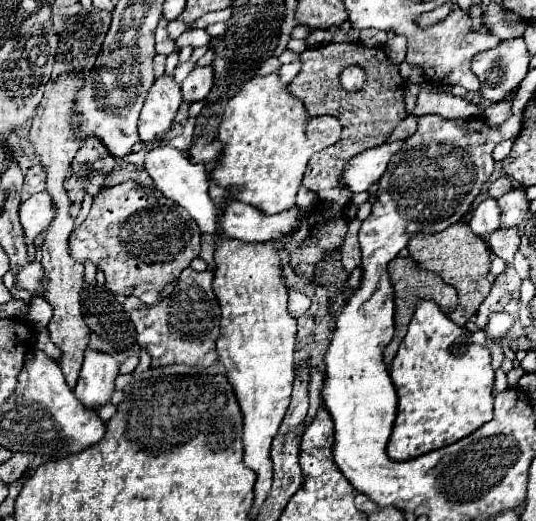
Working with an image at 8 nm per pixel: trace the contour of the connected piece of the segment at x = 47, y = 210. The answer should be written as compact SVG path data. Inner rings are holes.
M35 193L29 199L25 199L19 207L19 217L21 217L21 225L25 225L25 233L27 233L28 253L31 261L35 259L35 247L33 241L39 233L45 231L45 227L51 223L55 211L53 211L53 203L51 197L47 193Z

